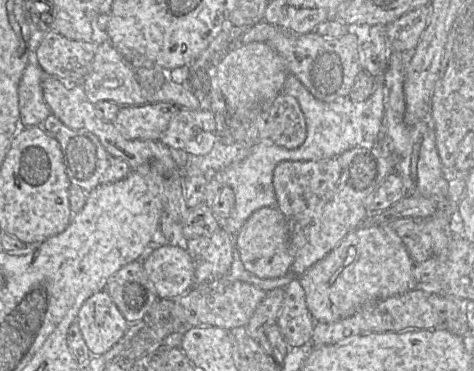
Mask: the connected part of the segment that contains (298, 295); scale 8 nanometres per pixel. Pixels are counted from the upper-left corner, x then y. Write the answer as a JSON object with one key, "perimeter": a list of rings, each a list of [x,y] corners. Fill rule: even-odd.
{"perimeter":[[[294,278],[285,288],[284,300],[276,324],[289,347],[311,342],[315,320],[306,304],[305,291]]]}

